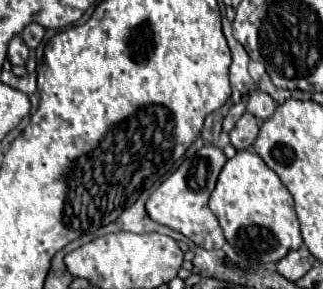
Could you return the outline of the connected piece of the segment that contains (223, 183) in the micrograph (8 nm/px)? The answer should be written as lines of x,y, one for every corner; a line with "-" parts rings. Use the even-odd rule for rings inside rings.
237,151
237,155
225,163
209,197
209,209
219,219
227,243
243,261
263,265
277,263
303,243
291,193
255,151

